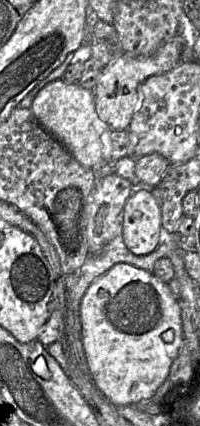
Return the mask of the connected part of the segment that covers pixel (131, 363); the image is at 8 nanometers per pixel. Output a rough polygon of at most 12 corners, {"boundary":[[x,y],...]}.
{"boundary":[[117,263],[80,303],[92,380],[152,398],[184,345],[168,283]]}

